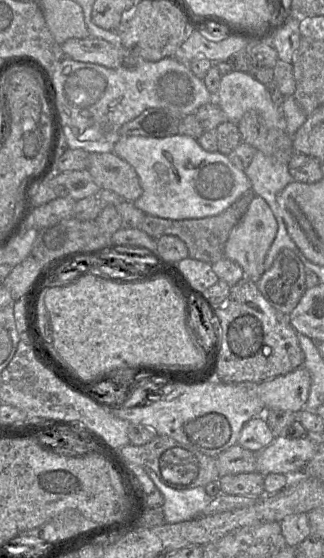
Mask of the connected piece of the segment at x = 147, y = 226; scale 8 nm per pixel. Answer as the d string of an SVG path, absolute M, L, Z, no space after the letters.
M251 189L239 197L222 213L206 218L170 220L146 215L138 229L154 239L164 235L176 236L185 243L190 258L213 264L224 257L224 248L230 231L240 221L255 196Z

